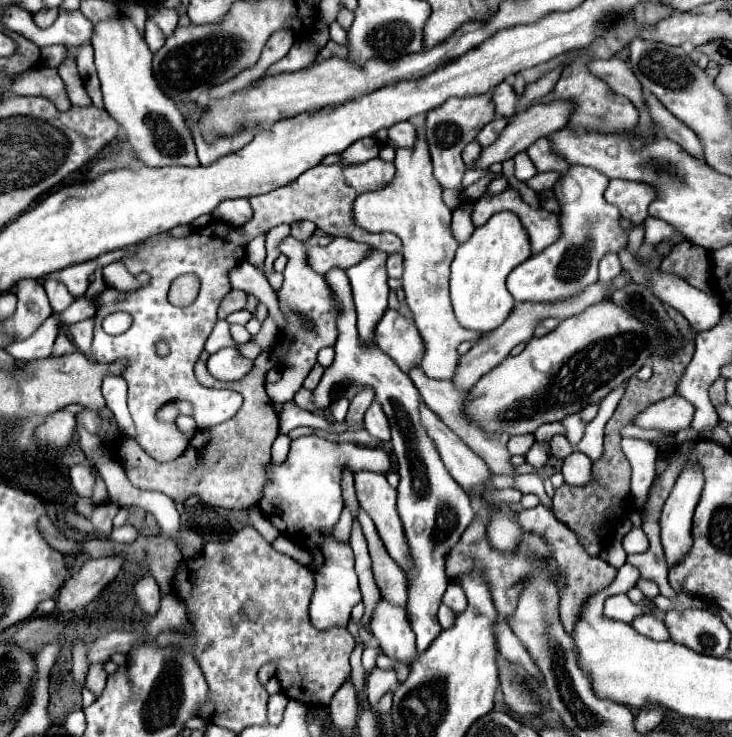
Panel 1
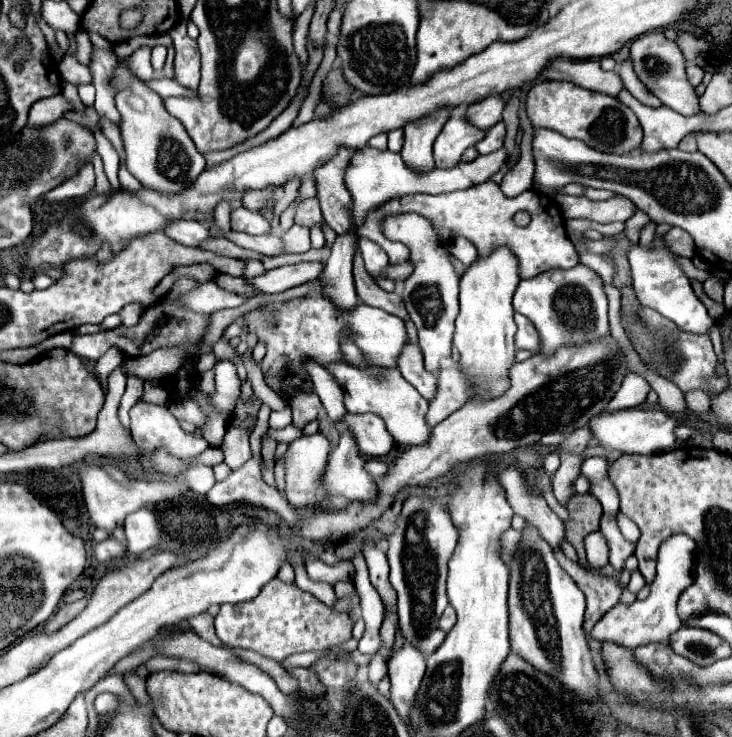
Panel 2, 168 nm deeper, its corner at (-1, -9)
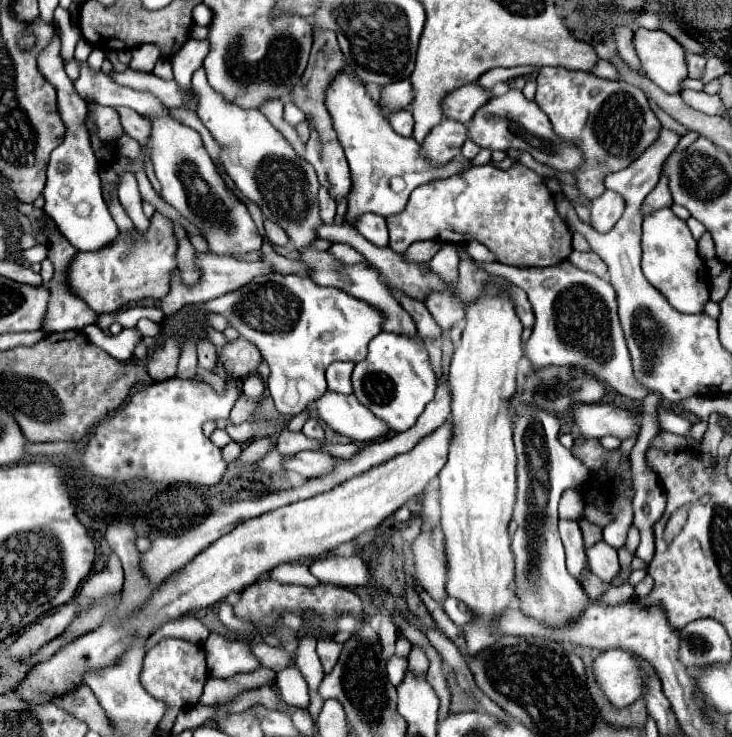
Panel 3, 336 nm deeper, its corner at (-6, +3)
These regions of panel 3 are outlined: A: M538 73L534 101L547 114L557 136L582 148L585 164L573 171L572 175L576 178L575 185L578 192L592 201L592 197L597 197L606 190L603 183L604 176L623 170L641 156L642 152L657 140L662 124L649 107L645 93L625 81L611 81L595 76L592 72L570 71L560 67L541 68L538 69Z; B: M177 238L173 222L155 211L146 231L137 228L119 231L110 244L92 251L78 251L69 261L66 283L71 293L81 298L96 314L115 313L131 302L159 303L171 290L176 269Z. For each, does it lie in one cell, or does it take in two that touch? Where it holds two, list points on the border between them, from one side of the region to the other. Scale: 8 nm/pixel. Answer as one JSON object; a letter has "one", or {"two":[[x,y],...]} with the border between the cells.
{"A":"one","B":"one"}

